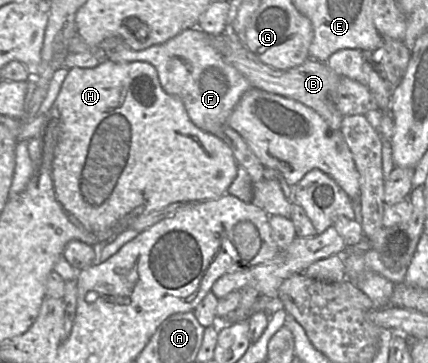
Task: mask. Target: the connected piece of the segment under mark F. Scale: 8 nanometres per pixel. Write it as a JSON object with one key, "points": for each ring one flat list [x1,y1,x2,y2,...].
{"points":[[200,28,186,29,168,41,153,45,145,50,135,51,128,47,118,37,109,37,98,46,90,46,79,34,69,42,69,53,90,53,104,63,107,60,118,63,136,61,148,62,155,67,163,90,179,97,191,121,201,130,214,135,233,112,241,97,251,87,249,81,232,65,227,63,222,55,212,45,212,37]]}

